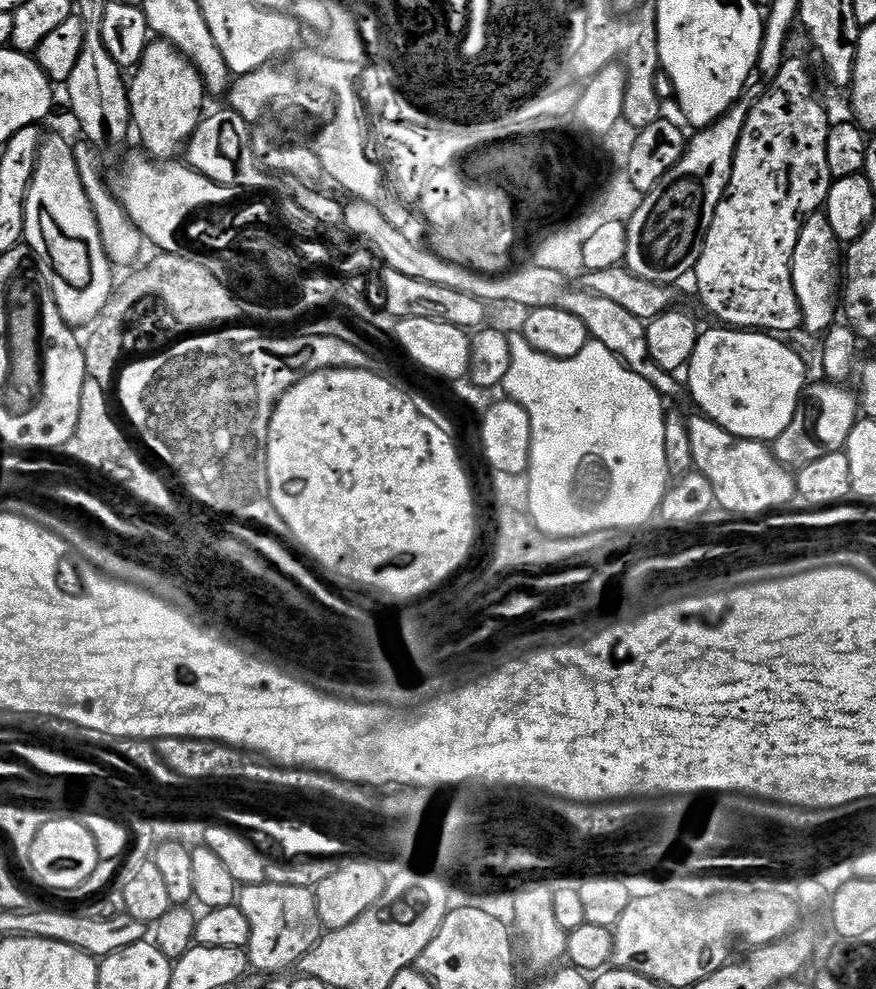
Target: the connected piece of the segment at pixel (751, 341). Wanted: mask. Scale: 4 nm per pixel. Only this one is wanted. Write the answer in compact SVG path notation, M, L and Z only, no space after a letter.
M715 326L709 332L701 331L693 348L692 356L686 365L686 373L688 372L688 380L686 379L686 392L692 400L697 404L699 415L710 418L718 426L722 426L722 430L726 430L730 434L734 434L743 440L763 440L771 442L778 438L778 434L782 434L782 430L786 430L786 426L790 426L790 418L794 418L794 414L798 410L798 402L800 396L806 387L806 379L804 380L804 360L791 348L788 344L783 344L783 339L777 338L775 335L759 330L741 330L731 326Z

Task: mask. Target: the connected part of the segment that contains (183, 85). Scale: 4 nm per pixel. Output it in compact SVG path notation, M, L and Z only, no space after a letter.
M152 42L144 56L140 60L138 67L128 84L128 101L132 107L132 122L135 135L140 135L140 140L144 143L143 151L149 157L155 158L160 162L168 162L185 151L188 139L196 133L196 128L200 125L202 113L205 111L204 100L206 93L204 91L204 80L201 79L195 66L190 63L186 57L173 44L163 42Z

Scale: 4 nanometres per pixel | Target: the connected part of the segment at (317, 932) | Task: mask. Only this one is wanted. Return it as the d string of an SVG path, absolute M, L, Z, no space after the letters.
M245 884L238 892L238 907L246 914L246 922L250 922L250 942L246 949L248 963L257 973L284 972L287 968L295 969L300 960L314 947L322 935L322 925L318 918L316 893L312 888L302 886L262 884Z

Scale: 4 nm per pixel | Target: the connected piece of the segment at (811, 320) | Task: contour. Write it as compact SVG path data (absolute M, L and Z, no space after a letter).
M823 211L804 218L798 246L794 246L792 255L792 281L804 319L803 331L827 332L838 320L838 297L842 292L842 241L834 234Z

